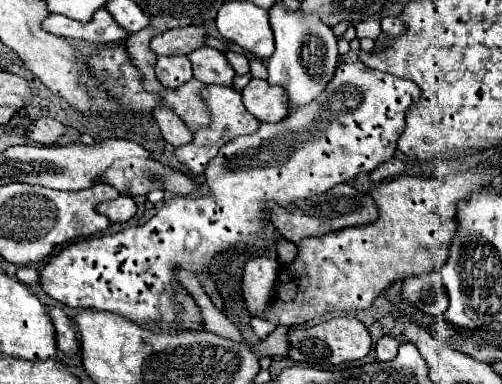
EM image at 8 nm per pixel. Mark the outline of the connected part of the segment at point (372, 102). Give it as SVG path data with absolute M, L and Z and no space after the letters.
M364 63L338 65L334 79L328 83L314 109L300 109L280 123L262 123L256 133L236 137L220 147L220 153L206 167L206 197L174 197L170 201L156 203L154 217L144 225L68 245L40 271L42 289L52 299L68 307L116 311L130 317L138 325L160 323L160 299L182 289L182 283L176 277L178 269L186 269L194 277L202 277L208 273L212 257L220 251L240 245L254 245L254 241L262 237L264 223L268 221L270 209L266 203L276 203L286 209L296 199L322 195L324 191L354 179L358 173L370 173L380 163L388 161L396 151L400 133L404 131L406 111L412 103L418 103L418 99L420 87L408 79L374 71Z

